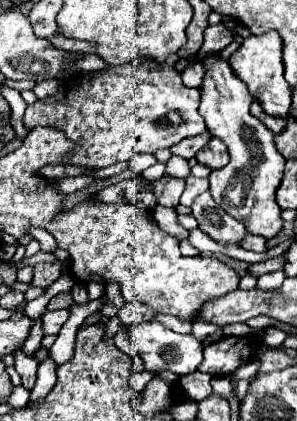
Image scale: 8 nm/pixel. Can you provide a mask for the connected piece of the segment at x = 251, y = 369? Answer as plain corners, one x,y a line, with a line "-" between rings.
257,356
254,357
255,360
249,361
247,364
241,366
234,373
234,380
238,381
240,379
251,379
257,374
259,369
259,359

